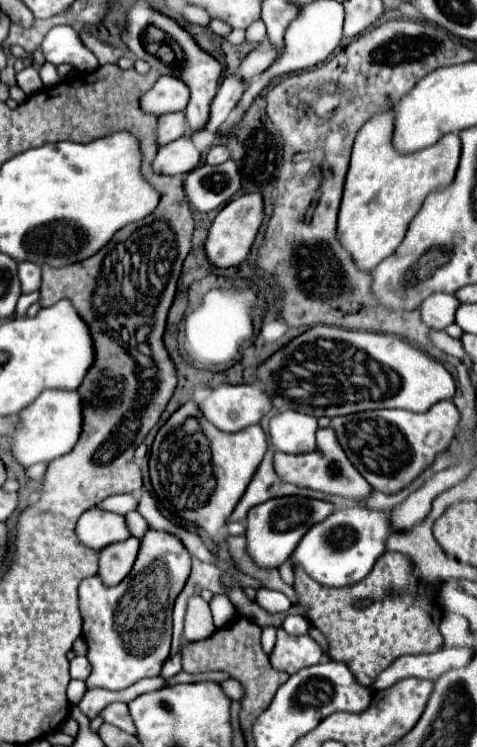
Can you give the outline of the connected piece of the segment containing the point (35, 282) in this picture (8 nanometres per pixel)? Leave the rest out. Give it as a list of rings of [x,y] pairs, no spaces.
[[[19,262],[19,280],[21,280],[21,290],[23,294],[35,292],[41,286],[41,268],[33,262]]]

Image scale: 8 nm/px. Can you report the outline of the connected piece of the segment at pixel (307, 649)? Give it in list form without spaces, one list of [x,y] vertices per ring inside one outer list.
[[[285,630],[277,632],[277,642],[275,648],[269,656],[273,668],[295,674],[297,670],[305,666],[319,664],[323,658],[323,652],[319,644],[311,636],[289,636]]]

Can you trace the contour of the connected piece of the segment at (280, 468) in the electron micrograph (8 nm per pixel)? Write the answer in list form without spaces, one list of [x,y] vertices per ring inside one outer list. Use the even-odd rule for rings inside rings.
[[[319,428],[317,430],[317,448],[309,454],[293,456],[293,454],[275,452],[273,468],[275,468],[277,476],[281,476],[281,480],[285,480],[287,484],[297,484],[299,488],[311,488],[311,490],[319,490],[325,494],[345,496],[345,498],[351,498],[357,502],[363,502],[373,492],[373,488],[365,482],[365,478],[353,468],[353,464],[345,456],[343,448],[337,442],[333,428]]]

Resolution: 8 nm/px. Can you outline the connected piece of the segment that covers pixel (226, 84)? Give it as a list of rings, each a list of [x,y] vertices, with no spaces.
[[[227,76],[223,80],[223,84],[219,86],[219,90],[211,102],[209,120],[205,124],[207,132],[217,132],[217,128],[227,120],[227,116],[231,114],[231,110],[239,102],[243,90],[245,90],[245,84],[237,76]]]

